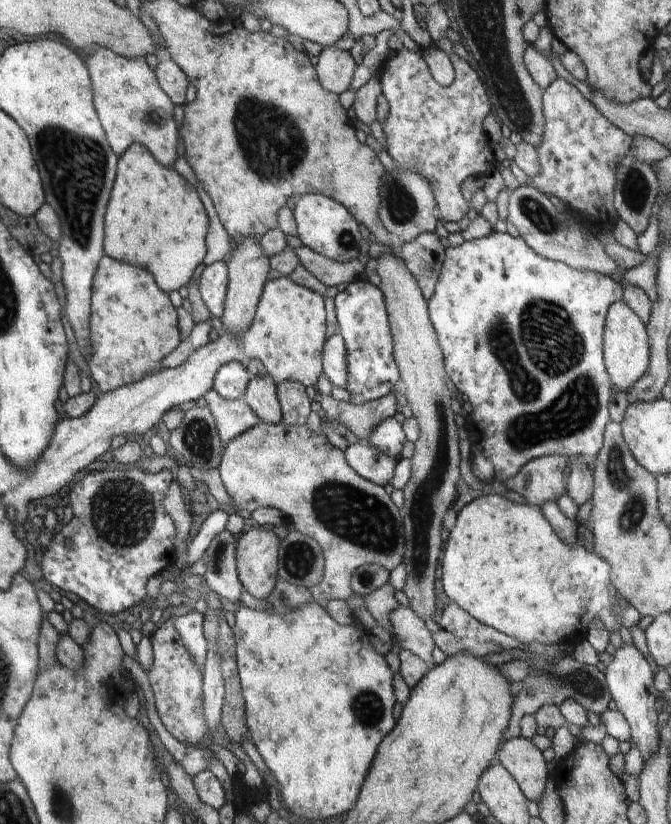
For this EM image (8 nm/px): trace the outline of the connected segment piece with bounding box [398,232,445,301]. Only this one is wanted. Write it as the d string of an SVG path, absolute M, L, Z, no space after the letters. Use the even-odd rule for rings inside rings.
M422 232L411 242L399 243L399 256L420 288L426 301L434 296L434 288L442 271L445 248L435 232Z

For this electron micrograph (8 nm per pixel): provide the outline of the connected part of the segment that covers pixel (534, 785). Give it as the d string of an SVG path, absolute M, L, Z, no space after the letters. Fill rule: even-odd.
M522 736L503 740L497 751L499 764L510 772L527 801L540 802L550 777L543 752Z

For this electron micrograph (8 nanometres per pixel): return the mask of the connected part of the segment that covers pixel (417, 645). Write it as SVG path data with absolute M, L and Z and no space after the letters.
M400 605L390 612L389 622L392 623L393 632L398 638L399 648L408 650L420 660L424 660L429 669L437 665L432 657L435 647L432 634L425 621L418 618L414 610Z

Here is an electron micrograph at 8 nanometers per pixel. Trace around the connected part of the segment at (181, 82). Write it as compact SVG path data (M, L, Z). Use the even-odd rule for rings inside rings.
M172 60L158 61L158 66L156 66L154 72L158 85L170 98L170 101L174 105L186 105L186 92L189 87L189 81L182 68Z

